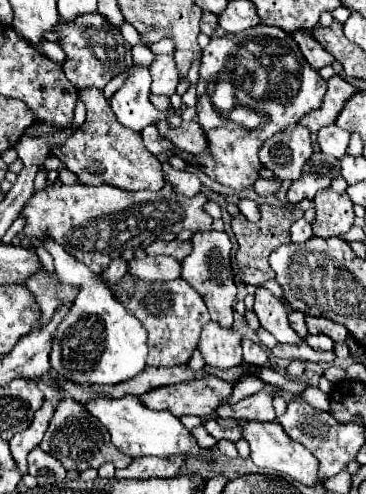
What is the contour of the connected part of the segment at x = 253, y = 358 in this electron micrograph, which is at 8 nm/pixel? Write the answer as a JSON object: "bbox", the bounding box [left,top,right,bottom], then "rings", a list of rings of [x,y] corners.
{"bbox":[242,339,268,367],"rings":[[[242,339],[242,351],[244,351],[244,363],[250,367],[262,367],[268,363],[266,351],[260,345],[252,343],[250,339]]]}

